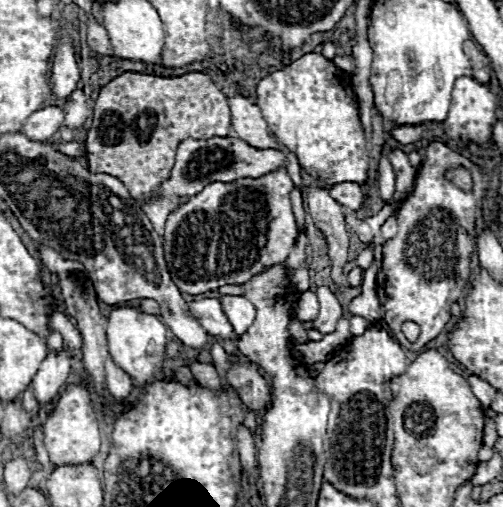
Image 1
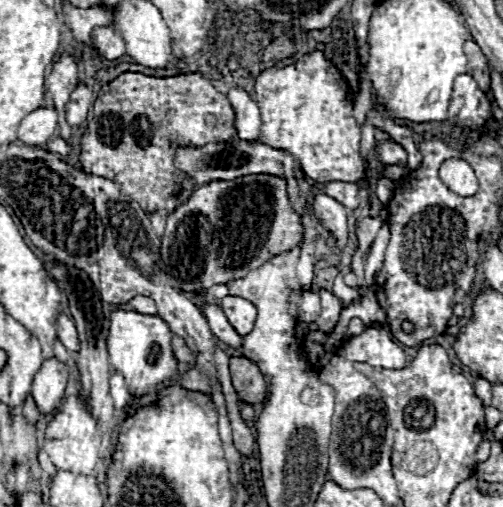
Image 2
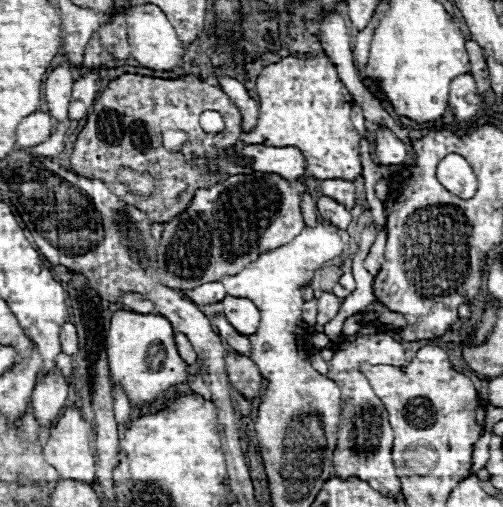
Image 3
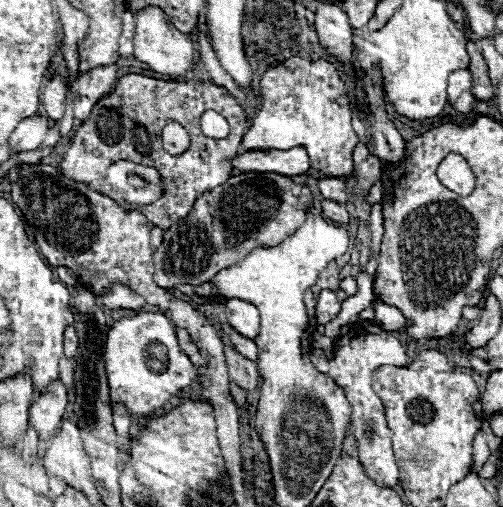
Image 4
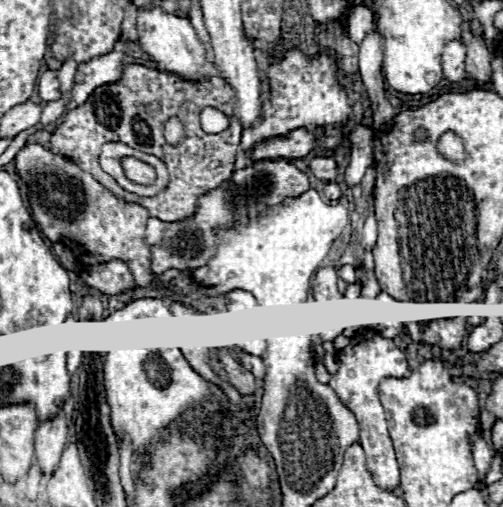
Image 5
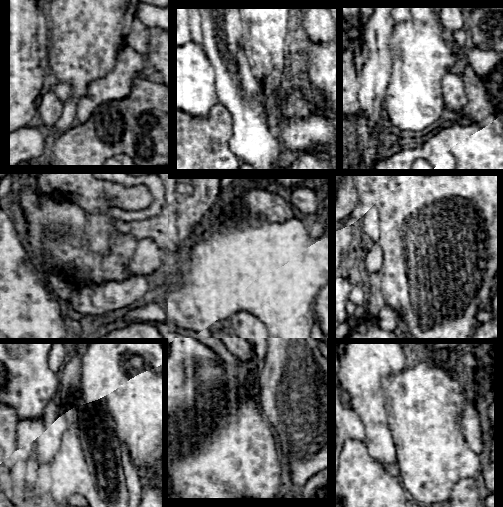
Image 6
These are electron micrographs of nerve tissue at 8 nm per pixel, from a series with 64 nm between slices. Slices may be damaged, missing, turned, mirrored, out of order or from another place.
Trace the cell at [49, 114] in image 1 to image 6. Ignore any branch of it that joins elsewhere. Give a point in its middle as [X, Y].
[25, 144]

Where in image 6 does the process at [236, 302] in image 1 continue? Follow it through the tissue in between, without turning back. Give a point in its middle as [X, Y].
[249, 329]

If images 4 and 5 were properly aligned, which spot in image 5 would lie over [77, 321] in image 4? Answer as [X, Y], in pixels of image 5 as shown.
[75, 308]

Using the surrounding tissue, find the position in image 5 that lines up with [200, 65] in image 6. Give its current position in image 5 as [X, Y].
[199, 40]

